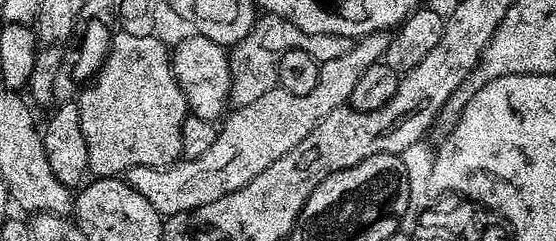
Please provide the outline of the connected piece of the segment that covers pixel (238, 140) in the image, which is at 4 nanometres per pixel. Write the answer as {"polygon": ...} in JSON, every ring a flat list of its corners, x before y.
{"polygon":[[390,30,365,34,351,45,348,52,344,52,344,56,336,56,336,60,321,63,316,76,316,88,312,88,308,96,292,96,292,92,276,88,272,92,264,92,264,96,252,100,252,104,237,107,233,111,235,114,231,113,221,123,216,140,212,140,212,148,208,148,208,152,204,152,200,160,179,160,173,166,137,166,126,171,124,180,163,216,196,211,204,204,212,204,212,200,220,200,220,196,228,196,244,188,244,184,248,184,248,180,256,180,256,176,260,176,260,172,264,172,268,164,276,164,276,160,280,160,284,152,292,152,292,148,296,148,296,144,300,144,300,140,304,140,304,136,308,136,308,132,312,132,312,128,316,128,316,124,324,120,328,112,336,112,349,103,352,88,356,88,360,76,364,76,364,72,367,68,372,68,372,64,383,61,391,35]]}

